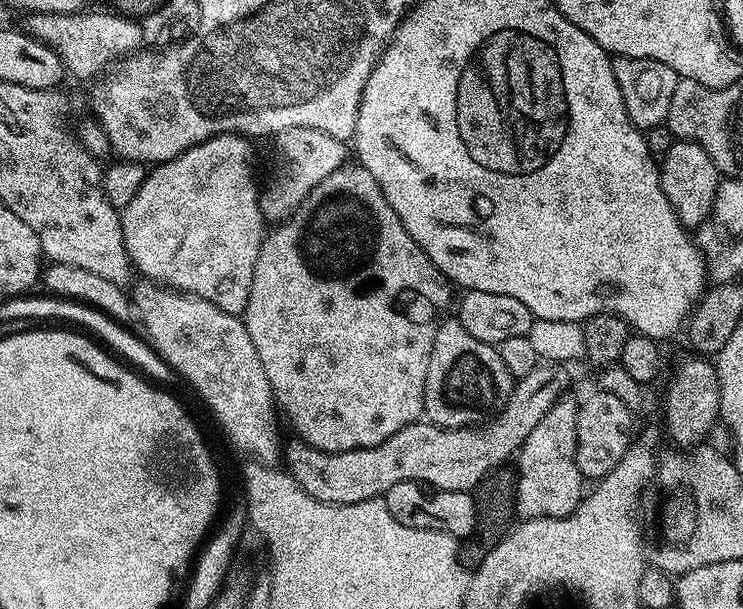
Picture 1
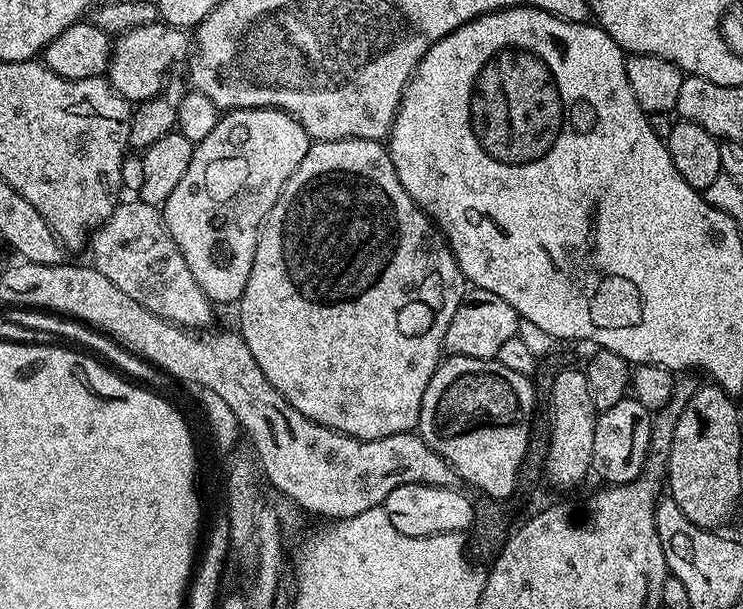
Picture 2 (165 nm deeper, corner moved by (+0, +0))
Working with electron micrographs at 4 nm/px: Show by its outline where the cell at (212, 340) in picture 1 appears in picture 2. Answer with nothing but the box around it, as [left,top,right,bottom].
[90,198,214,330]

